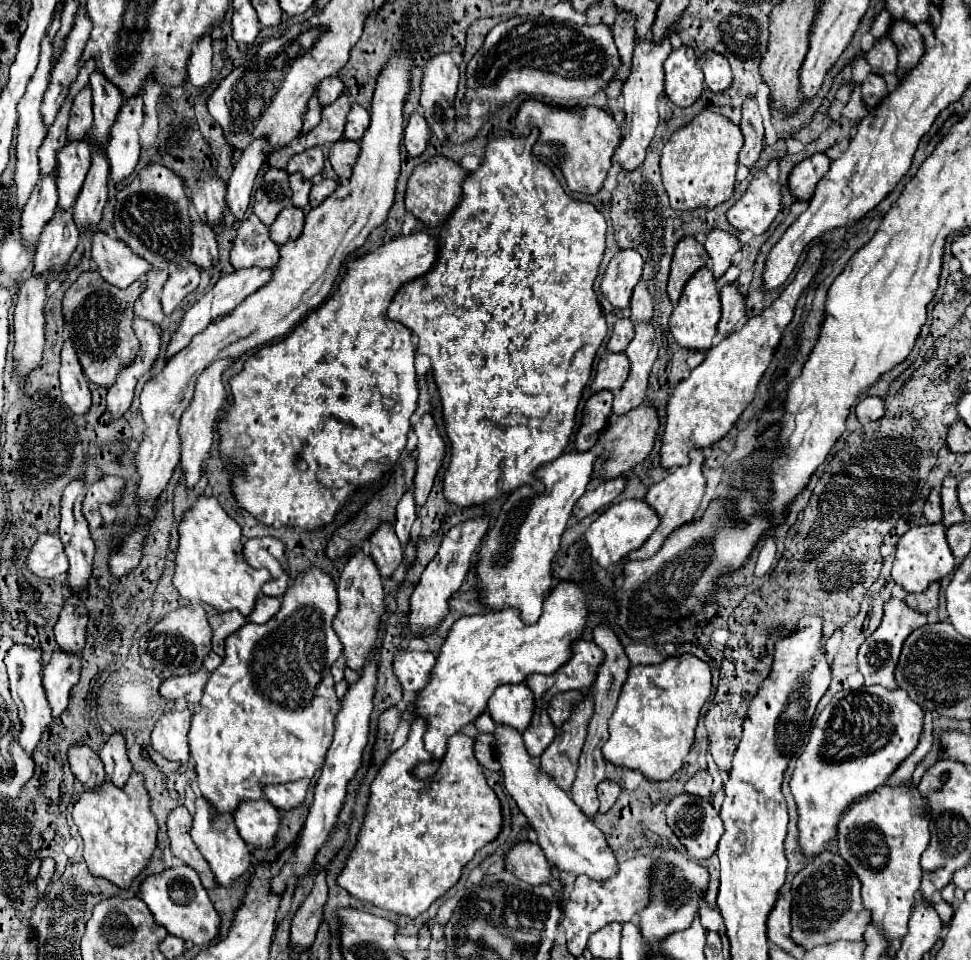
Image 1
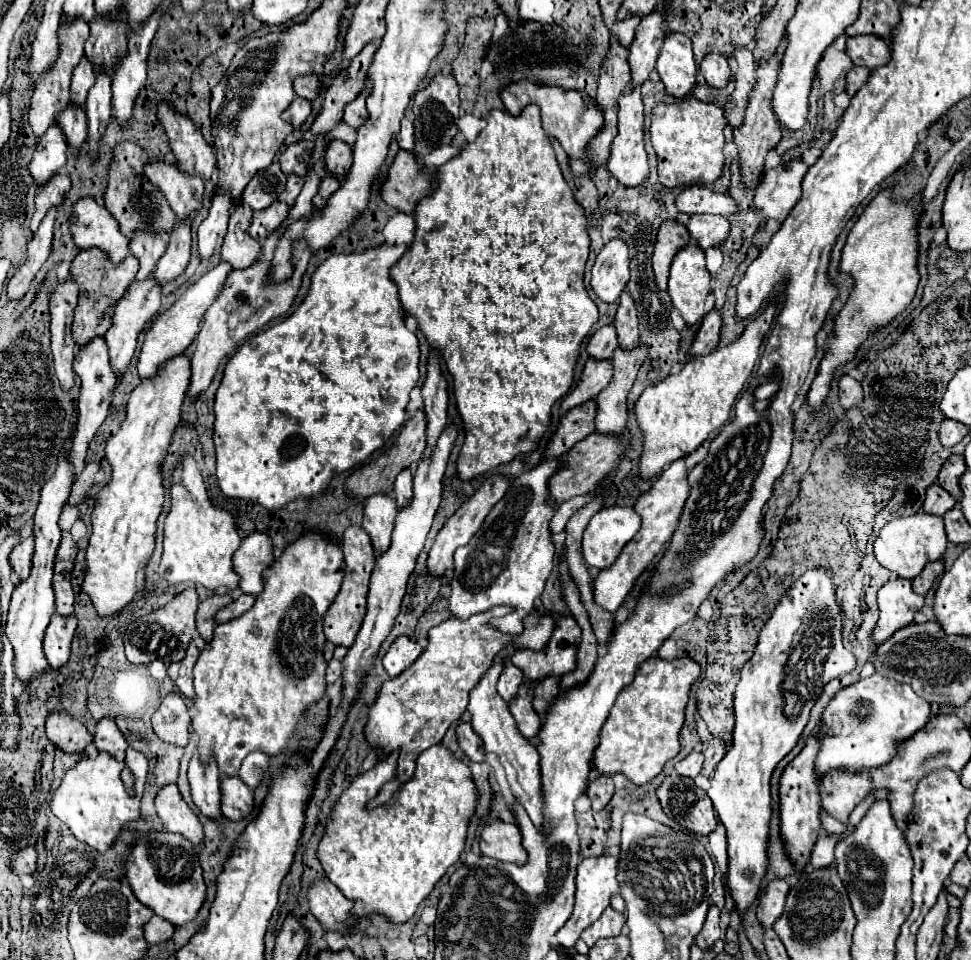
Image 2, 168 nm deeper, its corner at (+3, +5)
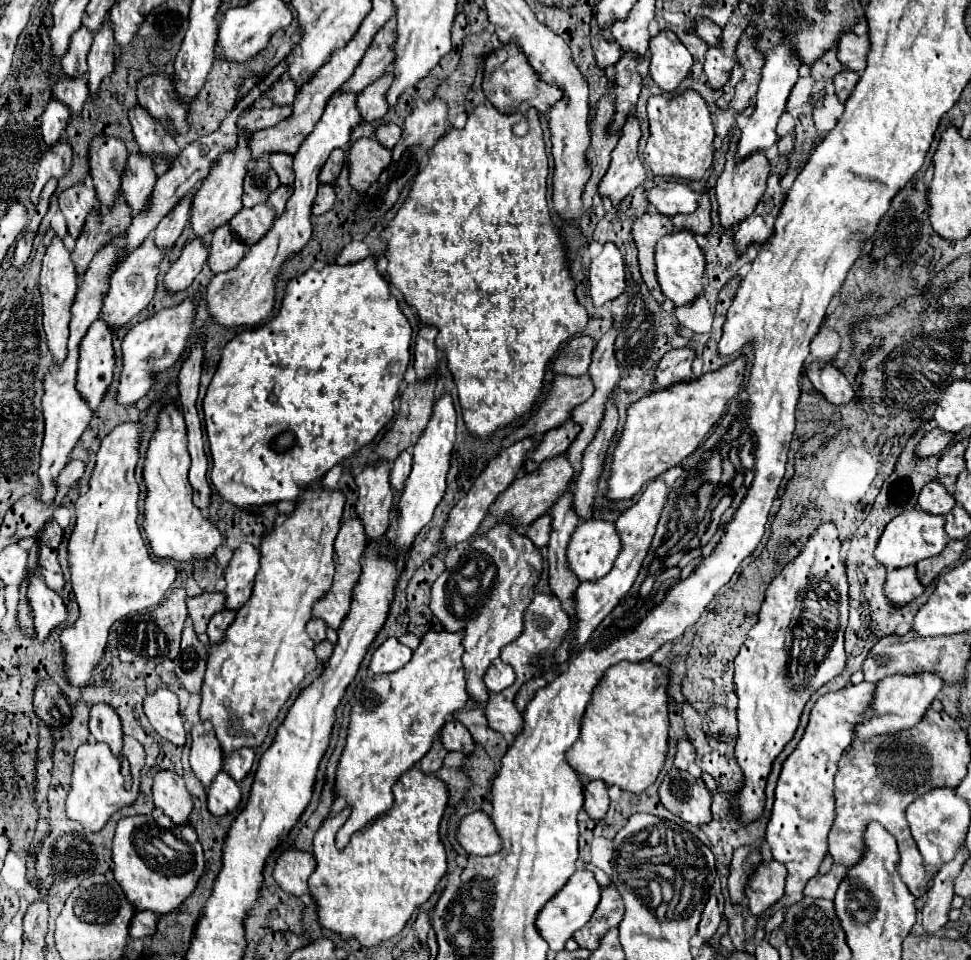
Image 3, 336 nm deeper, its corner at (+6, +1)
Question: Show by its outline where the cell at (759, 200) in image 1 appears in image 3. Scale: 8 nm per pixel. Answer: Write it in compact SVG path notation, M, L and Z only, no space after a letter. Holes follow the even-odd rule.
M661 180L657 182L657 186L647 190L647 198L657 208L657 212L665 216L675 216L695 212L699 194L687 184L675 180Z

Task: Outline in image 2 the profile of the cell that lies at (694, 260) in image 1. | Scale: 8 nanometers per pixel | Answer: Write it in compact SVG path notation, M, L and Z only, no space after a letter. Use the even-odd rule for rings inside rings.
M666 220L664 226L660 226L654 256L652 256L652 268L660 290L668 290L668 270L670 270L672 258L676 256L676 250L682 250L684 244L690 244L690 234L686 226Z

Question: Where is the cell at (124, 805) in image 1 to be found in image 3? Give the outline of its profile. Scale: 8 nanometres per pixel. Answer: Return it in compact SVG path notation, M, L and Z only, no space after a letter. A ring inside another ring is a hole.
M123 736L123 750L119 756L115 756L109 746L103 742L85 742L77 748L75 754L75 766L73 766L73 784L67 796L67 816L77 820L85 830L101 830L111 814L115 814L119 808L129 806L135 802L139 792L139 772L145 762L143 746L131 738ZM121 760L129 760L131 764L131 788L125 788L125 778L121 774Z

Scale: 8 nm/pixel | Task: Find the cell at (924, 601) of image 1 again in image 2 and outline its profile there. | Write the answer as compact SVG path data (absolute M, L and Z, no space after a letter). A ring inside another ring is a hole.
M930 562L914 580L912 580L912 590L916 590L916 594L926 596L926 592L932 588L934 580L944 572L944 562Z

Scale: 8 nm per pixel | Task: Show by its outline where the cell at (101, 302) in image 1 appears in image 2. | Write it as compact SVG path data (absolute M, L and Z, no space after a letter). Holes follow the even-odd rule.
M98 248L92 250L82 250L70 266L70 276L78 284L78 306L74 312L74 324L72 324L72 334L76 348L84 348L88 340L104 336L108 332L108 326L112 326L112 310L116 302L124 296L124 290L128 290L130 282L136 278L138 272L138 260L130 254L120 266L112 266L106 254Z

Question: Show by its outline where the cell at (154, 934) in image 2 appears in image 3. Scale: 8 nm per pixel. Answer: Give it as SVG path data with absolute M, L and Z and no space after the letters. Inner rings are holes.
M137 910L133 916L133 922L129 924L129 936L131 938L145 938L155 932L157 926L157 916L153 912Z

